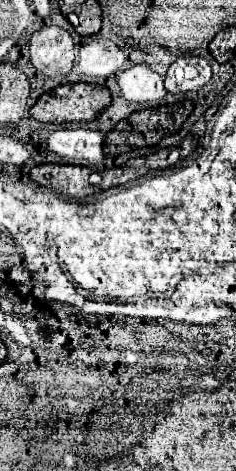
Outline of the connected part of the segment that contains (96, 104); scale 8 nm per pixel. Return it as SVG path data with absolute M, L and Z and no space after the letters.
M67 83L41 95L29 109L33 119L45 123L91 121L111 103L111 93L103 85Z

